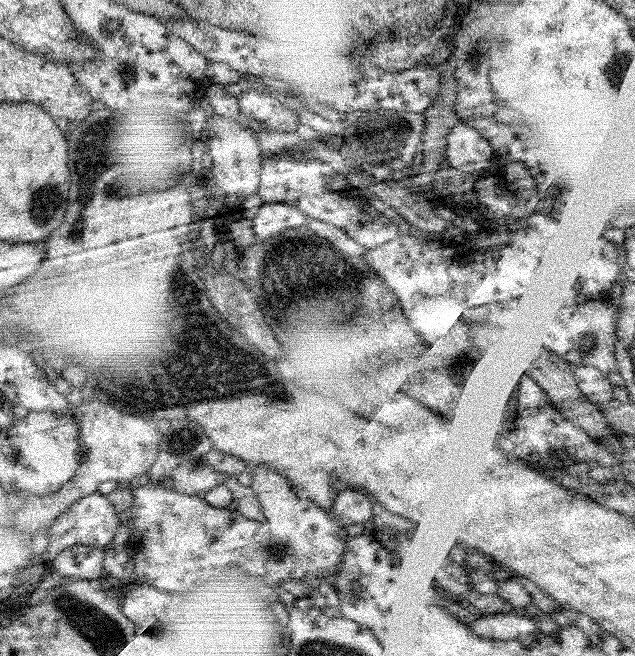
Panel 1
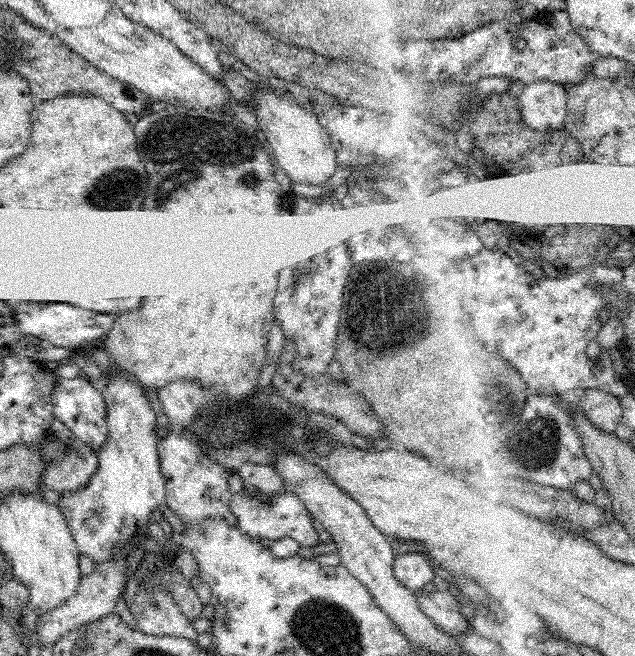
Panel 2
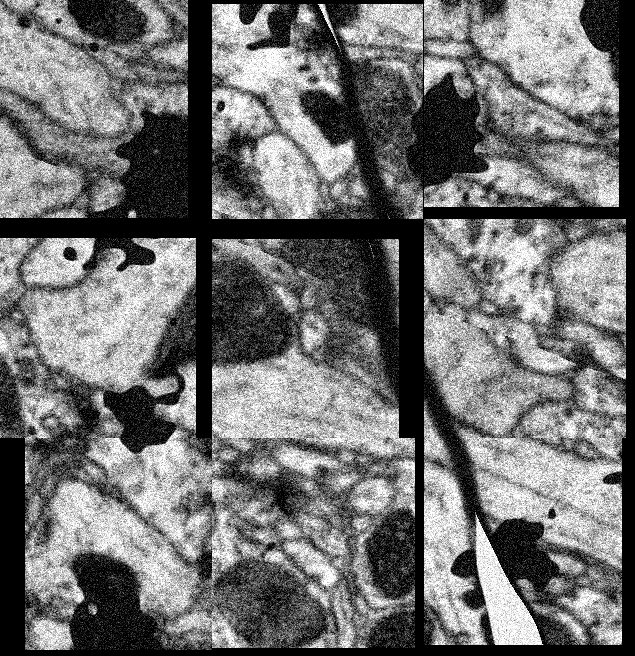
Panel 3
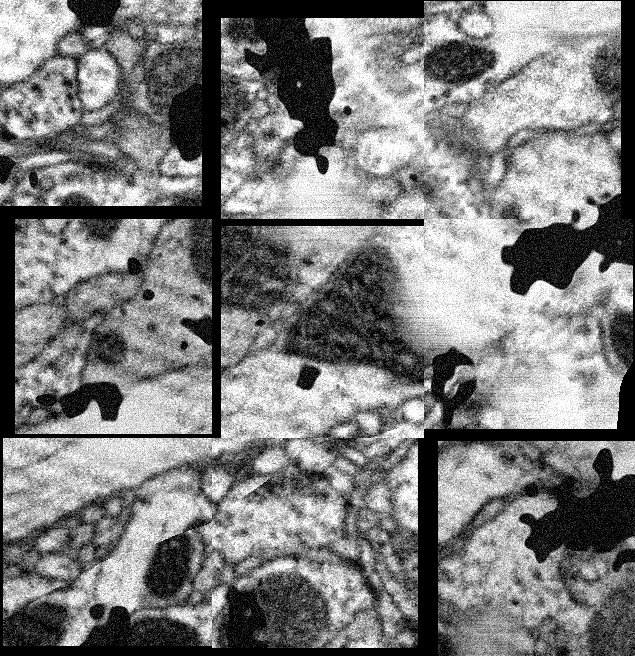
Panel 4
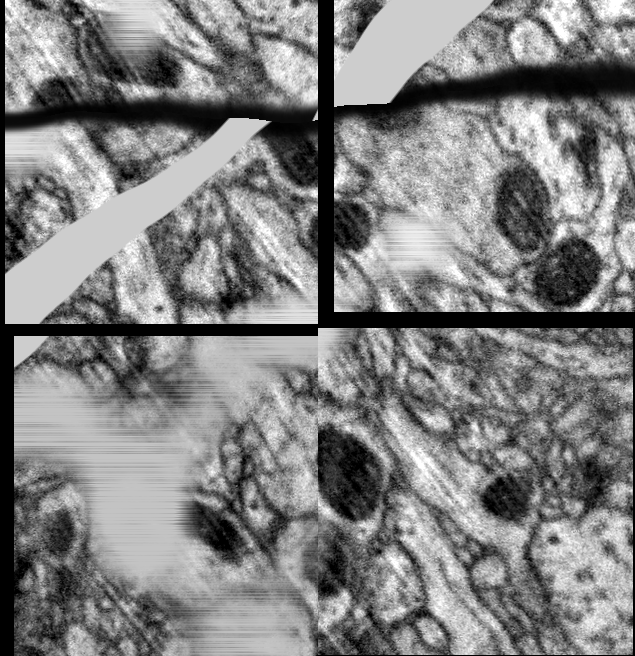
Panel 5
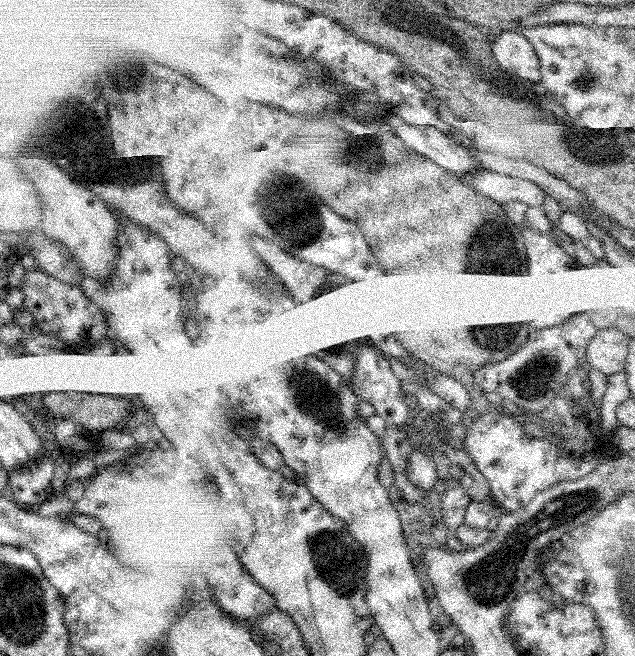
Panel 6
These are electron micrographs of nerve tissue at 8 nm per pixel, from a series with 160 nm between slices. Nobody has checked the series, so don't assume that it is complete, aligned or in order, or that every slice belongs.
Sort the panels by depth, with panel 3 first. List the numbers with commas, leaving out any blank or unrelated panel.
3, 4, 1, 2, 5, 6

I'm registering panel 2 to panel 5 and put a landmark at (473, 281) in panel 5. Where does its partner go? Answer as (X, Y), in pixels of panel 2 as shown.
(451, 478)

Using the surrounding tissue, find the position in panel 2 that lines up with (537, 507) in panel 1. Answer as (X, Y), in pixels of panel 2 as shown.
(540, 541)

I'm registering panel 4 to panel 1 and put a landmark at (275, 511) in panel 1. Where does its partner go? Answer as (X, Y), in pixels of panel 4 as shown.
(249, 455)

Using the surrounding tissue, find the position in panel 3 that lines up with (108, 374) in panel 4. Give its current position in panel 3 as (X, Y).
(484, 400)

